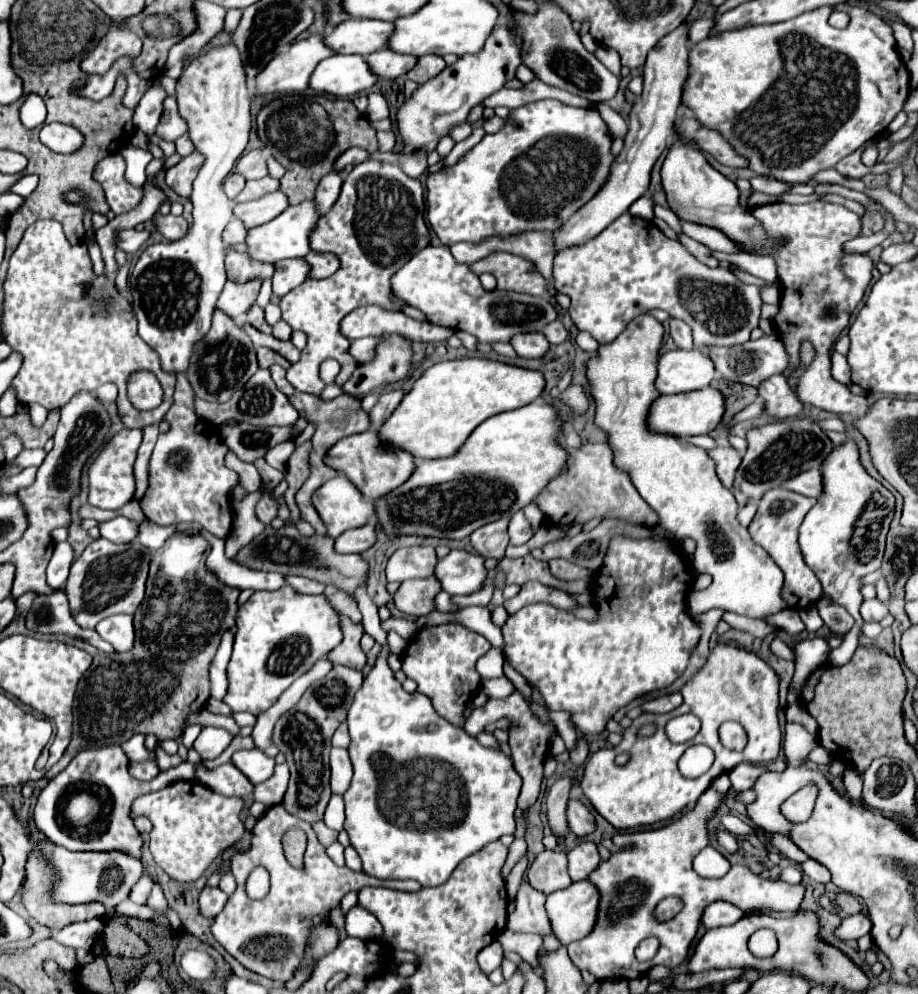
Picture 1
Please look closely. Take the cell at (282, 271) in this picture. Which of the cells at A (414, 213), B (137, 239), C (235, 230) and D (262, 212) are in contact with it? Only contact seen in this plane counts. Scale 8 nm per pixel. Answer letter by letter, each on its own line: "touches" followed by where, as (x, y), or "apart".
A: touches (294, 288)
B: apart
C: apart
D: apart

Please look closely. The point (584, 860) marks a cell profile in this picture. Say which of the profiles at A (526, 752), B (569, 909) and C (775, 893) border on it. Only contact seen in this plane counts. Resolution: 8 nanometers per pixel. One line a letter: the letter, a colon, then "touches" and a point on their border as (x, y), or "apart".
A: apart
B: touches (579, 880)
C: touches (593, 870)

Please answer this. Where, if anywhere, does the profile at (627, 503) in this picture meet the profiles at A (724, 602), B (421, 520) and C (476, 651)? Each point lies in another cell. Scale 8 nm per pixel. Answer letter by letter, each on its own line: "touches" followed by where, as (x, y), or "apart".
A: touches (632, 482)
B: touches (545, 486)
C: apart

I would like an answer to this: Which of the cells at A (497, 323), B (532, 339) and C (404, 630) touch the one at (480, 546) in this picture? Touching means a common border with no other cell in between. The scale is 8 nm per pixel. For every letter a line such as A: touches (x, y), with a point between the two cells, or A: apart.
A: apart
B: apart
C: apart

